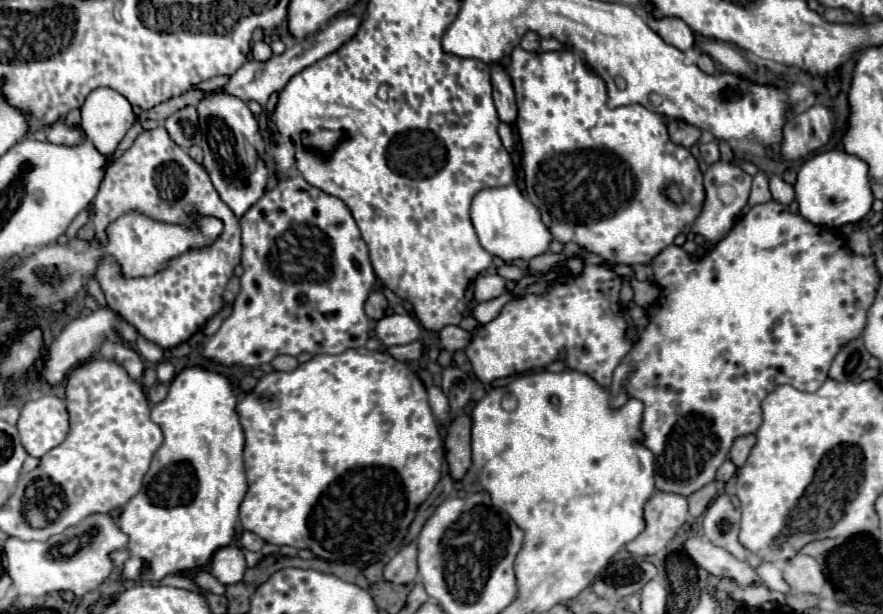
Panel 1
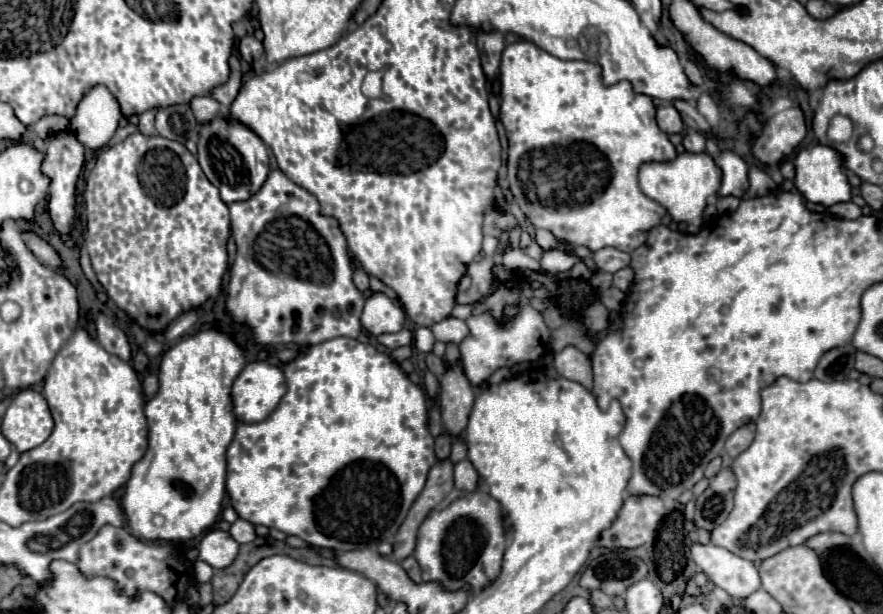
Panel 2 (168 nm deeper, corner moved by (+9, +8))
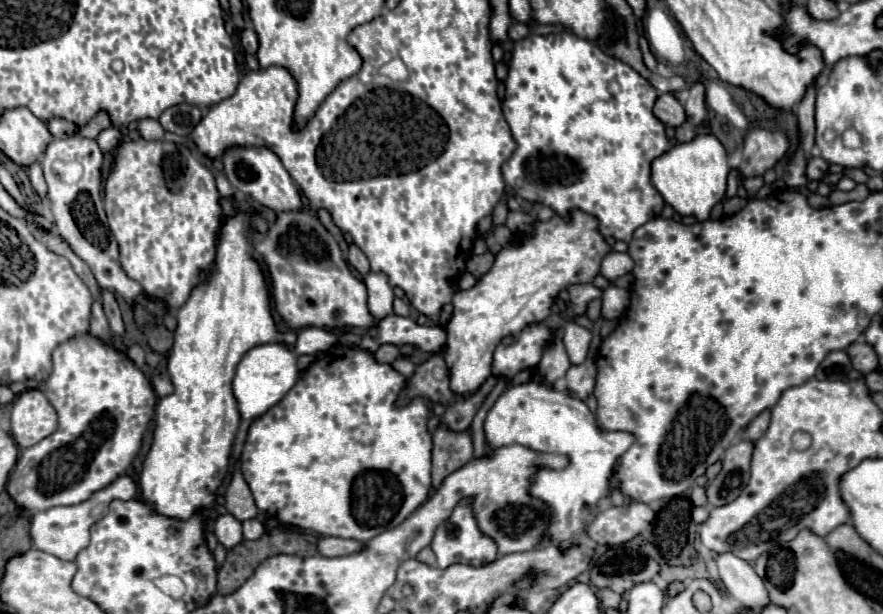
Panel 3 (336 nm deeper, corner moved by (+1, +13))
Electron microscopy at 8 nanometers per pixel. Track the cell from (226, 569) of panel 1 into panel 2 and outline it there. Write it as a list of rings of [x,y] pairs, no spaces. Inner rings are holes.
[[[212,529],[202,537],[202,541],[198,545],[198,551],[200,551],[198,557],[202,561],[206,561],[208,565],[212,565],[214,569],[224,569],[236,559],[238,549],[240,549],[240,545],[232,539],[232,535],[228,531]]]

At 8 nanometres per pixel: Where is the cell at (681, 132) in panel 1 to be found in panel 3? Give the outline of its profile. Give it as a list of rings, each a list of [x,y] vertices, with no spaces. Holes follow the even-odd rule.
[[[660,94],[654,106],[654,114],[672,128],[678,128],[686,122],[686,112],[684,106],[674,98],[674,94]]]

